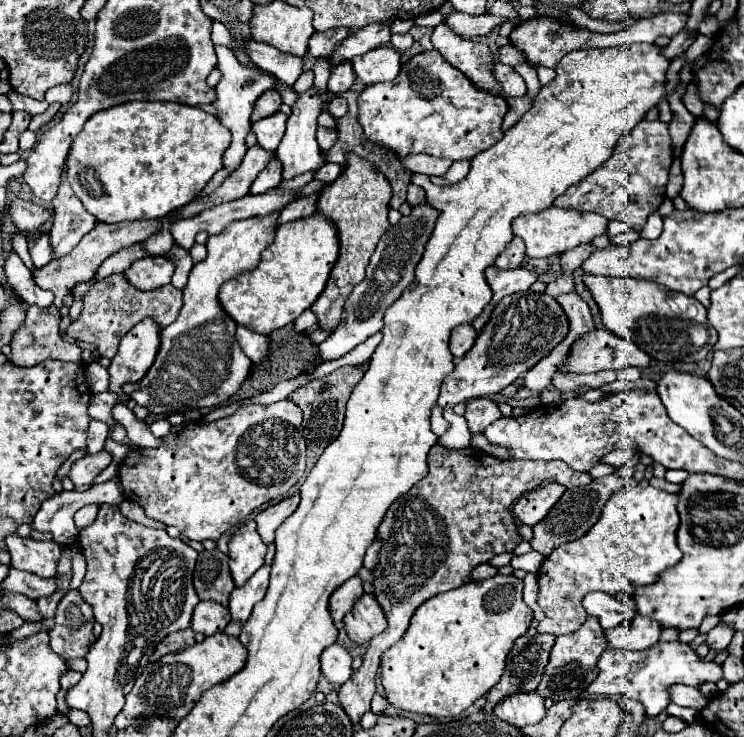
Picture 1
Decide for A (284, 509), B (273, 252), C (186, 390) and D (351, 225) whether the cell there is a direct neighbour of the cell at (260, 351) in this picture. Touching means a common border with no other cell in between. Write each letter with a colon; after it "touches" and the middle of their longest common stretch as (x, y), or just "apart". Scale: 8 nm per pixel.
A: apart
B: touches (252, 330)
C: touches (240, 346)
D: apart

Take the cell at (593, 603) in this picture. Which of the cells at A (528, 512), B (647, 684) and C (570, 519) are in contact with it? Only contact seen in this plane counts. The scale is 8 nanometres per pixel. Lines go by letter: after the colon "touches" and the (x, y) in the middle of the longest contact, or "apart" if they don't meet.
A: apart
B: apart
C: apart

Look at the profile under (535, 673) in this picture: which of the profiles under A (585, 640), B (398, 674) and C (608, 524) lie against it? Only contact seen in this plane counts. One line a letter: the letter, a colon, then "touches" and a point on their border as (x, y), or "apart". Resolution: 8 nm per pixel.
A: touches (546, 664)
B: touches (505, 664)
C: touches (547, 632)

